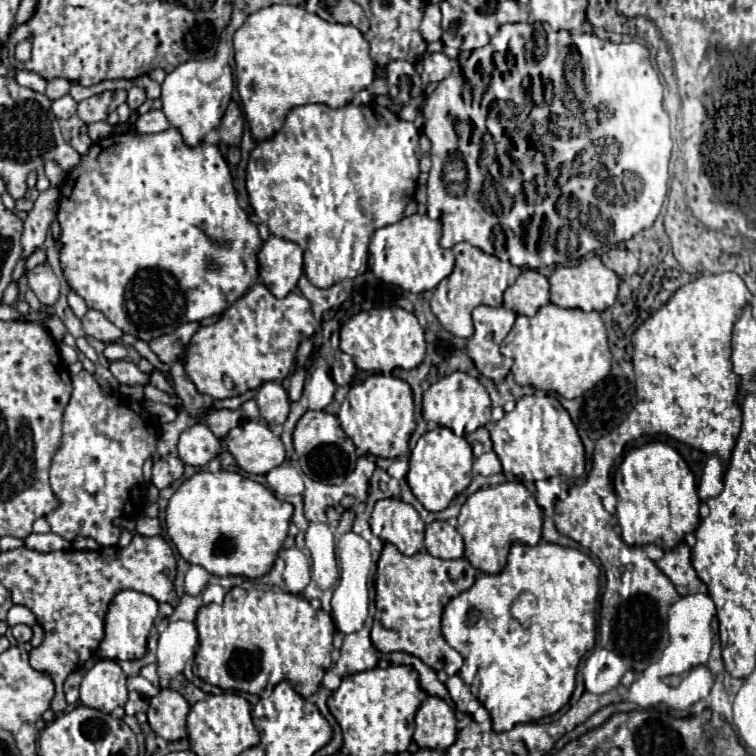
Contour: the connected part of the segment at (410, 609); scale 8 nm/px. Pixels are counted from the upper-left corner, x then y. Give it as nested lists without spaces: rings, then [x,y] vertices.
[[[392,543],[384,545],[384,551],[378,561],[378,573],[376,573],[376,621],[382,625],[374,625],[370,639],[382,653],[392,651],[404,651],[410,655],[420,657],[428,667],[434,671],[446,671],[448,675],[456,675],[462,667],[462,657],[458,651],[454,651],[442,637],[440,631],[440,619],[446,603],[460,595],[462,591],[470,589],[476,581],[476,569],[470,565],[468,559],[438,559],[432,557],[428,551],[420,551],[412,557],[400,553]]]

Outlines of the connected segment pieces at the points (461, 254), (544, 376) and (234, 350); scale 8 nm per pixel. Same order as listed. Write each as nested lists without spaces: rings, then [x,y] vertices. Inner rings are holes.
[[[466,241],[456,243],[452,247],[452,253],[456,255],[456,267],[446,279],[440,281],[440,285],[434,291],[434,297],[432,297],[430,305],[432,305],[432,313],[436,315],[436,319],[440,321],[440,325],[446,331],[468,339],[474,333],[472,317],[470,317],[472,309],[478,307],[478,305],[500,307],[506,287],[512,285],[526,268],[511,264],[507,252],[506,257],[501,260],[494,255],[486,255],[484,251],[480,251],[478,247],[474,247]]]
[[[554,303],[540,307],[534,317],[518,315],[512,331],[500,343],[500,353],[512,361],[510,373],[518,385],[554,391],[564,399],[584,395],[604,379],[612,367],[612,353],[600,313],[562,309]]]
[[[256,283],[244,297],[240,297],[232,307],[228,307],[214,325],[200,327],[192,335],[190,343],[186,345],[184,367],[190,381],[200,393],[214,399],[238,397],[250,389],[258,389],[266,381],[282,381],[284,377],[288,377],[302,339],[310,339],[318,329],[320,323],[314,319],[310,303],[304,295],[290,293],[284,299],[276,299],[264,283]]]

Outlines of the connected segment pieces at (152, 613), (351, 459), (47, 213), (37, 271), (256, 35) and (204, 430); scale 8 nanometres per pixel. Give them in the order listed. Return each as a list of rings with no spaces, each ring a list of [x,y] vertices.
[[[120,591],[106,613],[106,627],[104,627],[104,639],[98,647],[100,659],[142,659],[146,655],[146,639],[154,625],[154,619],[158,615],[158,603],[138,591]]]
[[[306,411],[294,429],[294,449],[298,455],[300,469],[314,481],[340,485],[354,471],[356,447],[352,439],[342,431],[336,415],[328,411]]]
[[[50,187],[36,199],[34,209],[28,213],[28,217],[24,221],[24,233],[22,233],[24,253],[22,253],[22,257],[30,257],[44,243],[48,227],[50,227],[52,219],[56,217],[58,201],[60,201],[60,191],[56,187]]]
[[[38,265],[28,273],[28,285],[42,305],[54,305],[60,297],[60,283],[50,265]]]
[[[270,5],[252,13],[244,21],[244,25],[234,33],[236,85],[252,137],[256,141],[270,139],[276,133],[276,129],[282,127],[286,113],[296,105],[324,103],[334,109],[348,105],[358,91],[366,89],[374,81],[376,65],[370,59],[368,51],[370,47],[356,27],[342,23],[328,23],[302,7]]]
[[[196,423],[182,431],[176,451],[186,465],[202,467],[220,453],[220,441],[206,425]]]

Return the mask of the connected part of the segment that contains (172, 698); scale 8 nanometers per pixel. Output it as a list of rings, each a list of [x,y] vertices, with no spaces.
[[[160,689],[160,693],[150,701],[148,723],[152,731],[166,741],[178,741],[188,737],[186,715],[190,711],[188,701],[174,689]]]

